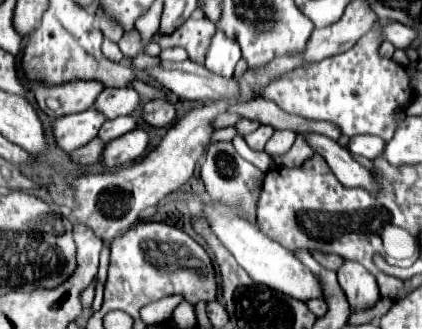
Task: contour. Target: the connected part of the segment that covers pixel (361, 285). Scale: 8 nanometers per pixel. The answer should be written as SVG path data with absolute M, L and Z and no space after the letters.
M343 261L343 265L337 271L337 279L351 307L367 309L379 299L375 277L367 269L363 269L363 265L359 265L357 261Z

